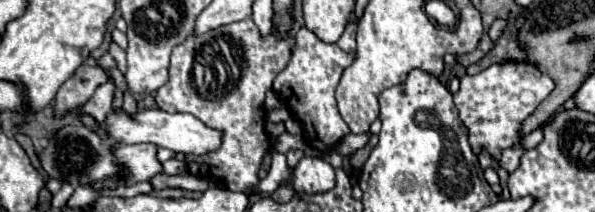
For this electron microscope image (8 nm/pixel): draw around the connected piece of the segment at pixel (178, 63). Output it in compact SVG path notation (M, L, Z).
M241 20L227 26L221 26L205 36L189 36L185 42L173 48L171 64L169 64L169 80L157 90L155 102L161 110L167 112L189 112L197 116L209 128L217 128L225 132L225 140L217 152L209 152L205 156L187 156L185 162L193 176L213 176L225 180L225 186L233 192L243 192L247 196L261 196L261 192L253 192L253 186L259 184L259 168L265 154L271 150L271 138L265 130L265 108L263 100L267 90L271 88L275 76L285 68L293 50L293 38L285 36L285 40L277 40L277 36L269 34L263 38L257 32L253 20Z

